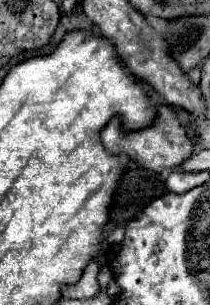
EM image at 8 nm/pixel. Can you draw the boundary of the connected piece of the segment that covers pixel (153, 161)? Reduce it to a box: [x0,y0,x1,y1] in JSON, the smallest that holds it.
[102,106,194,172]

